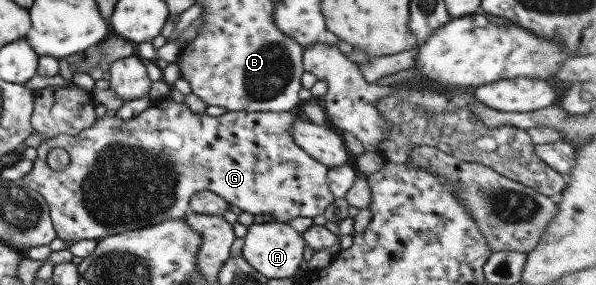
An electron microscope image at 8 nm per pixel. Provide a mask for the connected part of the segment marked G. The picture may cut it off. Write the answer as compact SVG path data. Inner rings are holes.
M163 95L158 100L150 101L150 105L146 107L138 115L130 119L120 119L117 116L102 116L86 130L82 130L78 135L68 136L58 134L56 137L51 137L42 141L41 145L36 148L36 159L34 159L32 167L27 174L24 174L20 182L26 188L33 189L38 192L44 199L49 211L53 228L55 229L56 238L65 241L66 247L71 243L80 240L99 240L103 237L108 237L110 234L122 233L156 225L158 222L168 219L181 219L189 213L189 199L194 193L202 190L208 190L218 194L218 197L227 201L228 205L236 205L241 211L251 213L257 219L263 219L265 216L270 216L274 221L287 223L290 219L296 217L316 217L322 215L324 210L332 203L333 195L327 186L327 171L328 167L316 162L312 157L308 156L296 143L293 142L289 129L293 121L300 117L294 117L294 114L288 111L271 112L270 110L262 110L261 112L224 112L216 117L208 116L204 112L197 114L191 112L188 106L183 102L175 103L170 99L170 95ZM54 148L60 148L66 151L70 156L70 161L66 168L55 171L46 164L47 153Z

